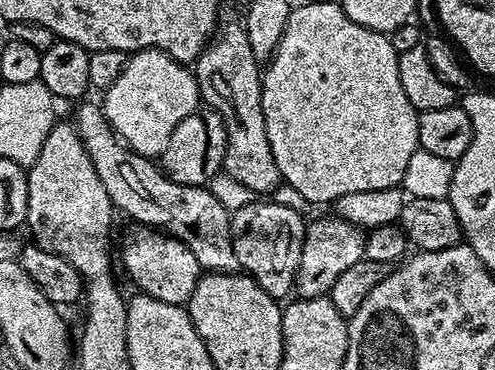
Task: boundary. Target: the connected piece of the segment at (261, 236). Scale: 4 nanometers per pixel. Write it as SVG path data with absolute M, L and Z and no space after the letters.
M255 200L231 213L232 252L236 252L239 267L254 278L268 296L282 300L287 297L286 293L293 291L306 227L303 215L273 200Z

